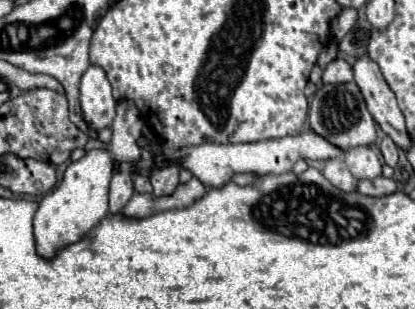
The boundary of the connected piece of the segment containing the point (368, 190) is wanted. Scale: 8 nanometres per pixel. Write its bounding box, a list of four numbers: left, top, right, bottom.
[359,177,397,197]

